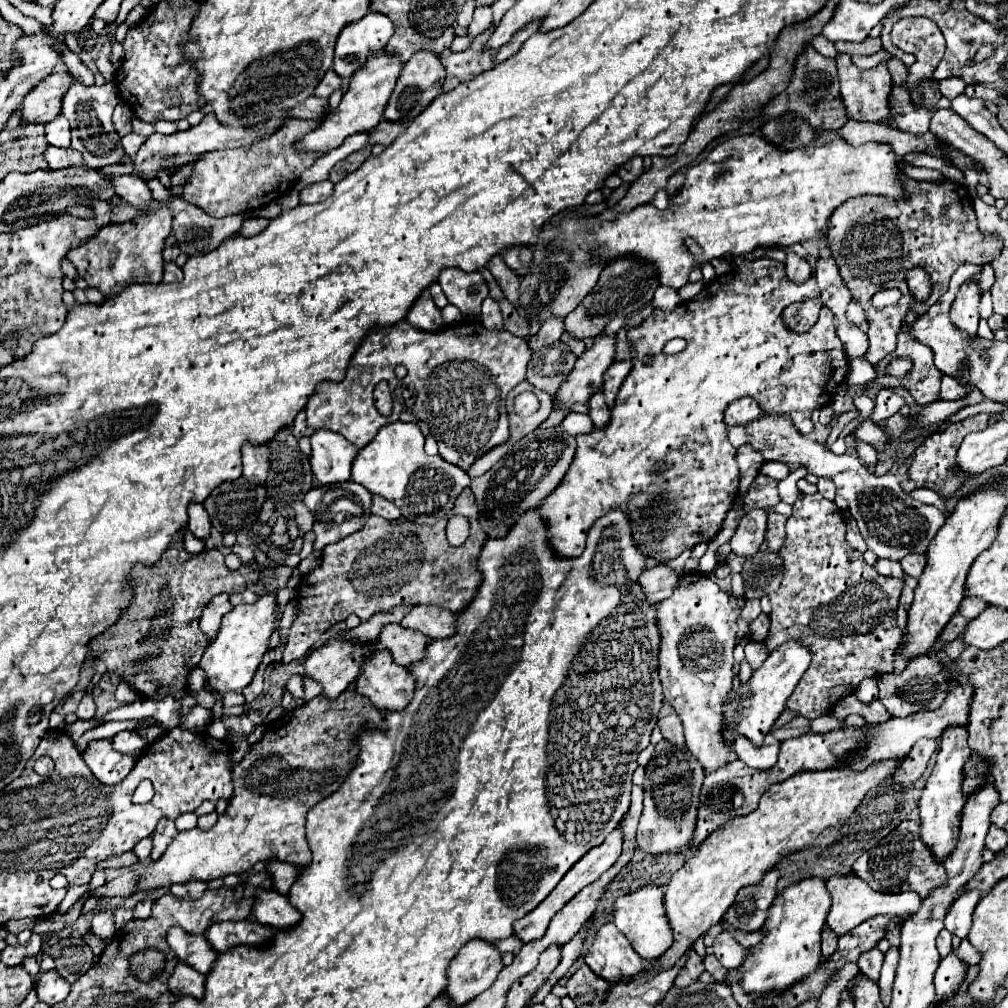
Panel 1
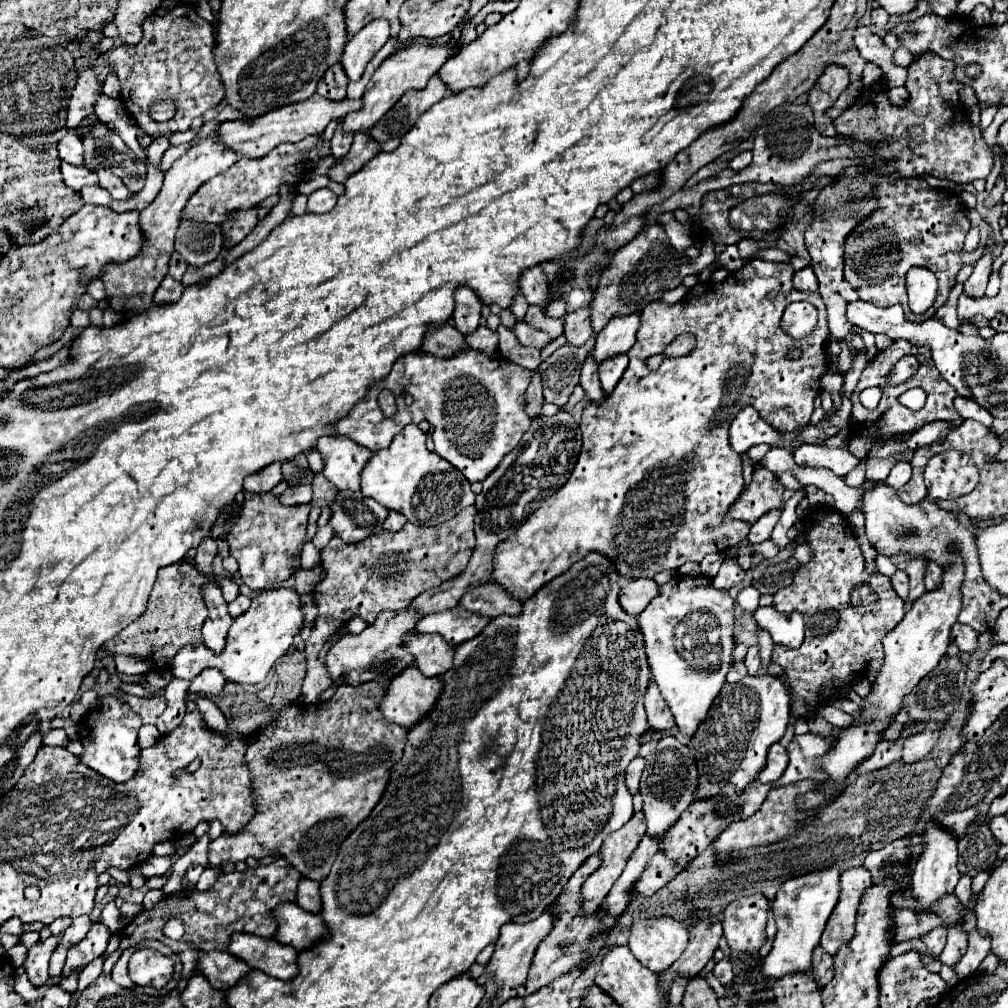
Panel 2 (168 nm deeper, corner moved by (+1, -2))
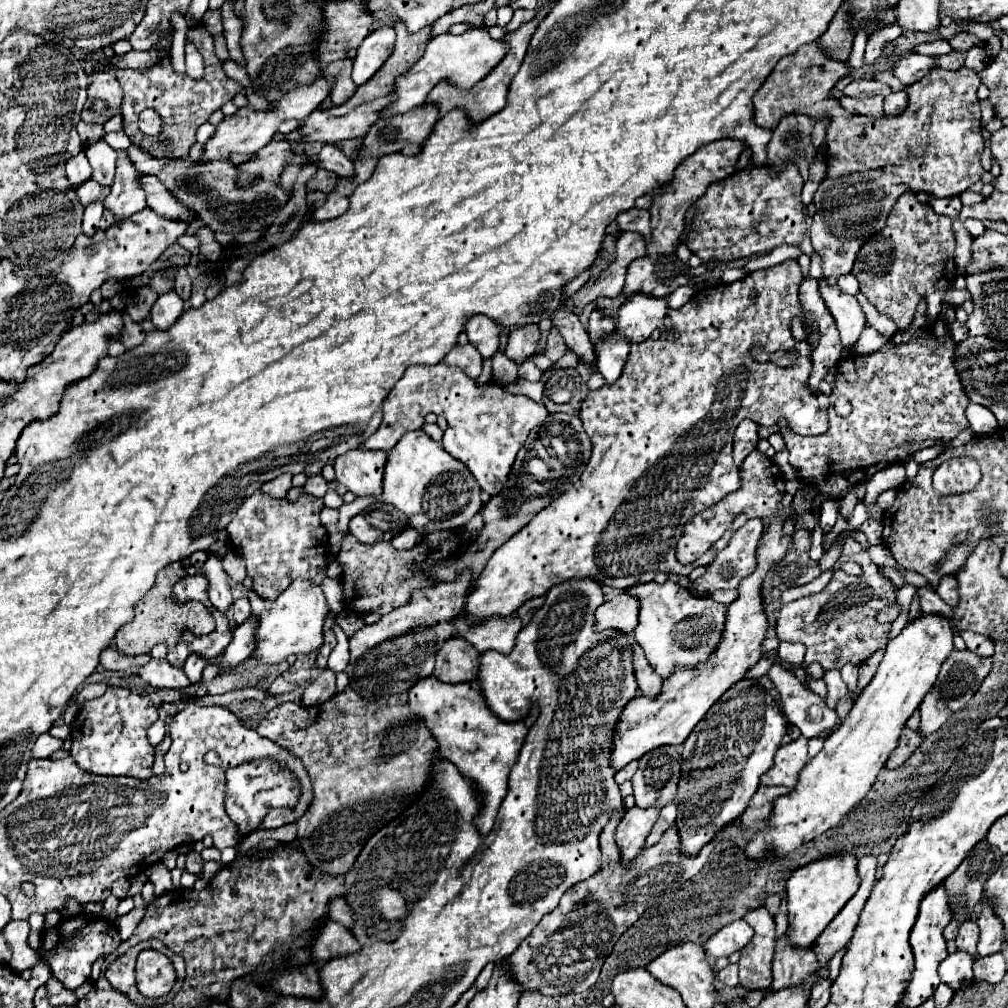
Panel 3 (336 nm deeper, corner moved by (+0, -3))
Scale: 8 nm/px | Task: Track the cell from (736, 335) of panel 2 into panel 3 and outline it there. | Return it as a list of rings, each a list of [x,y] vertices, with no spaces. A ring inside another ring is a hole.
[[[786,259],[780,265],[754,271],[742,281],[700,289],[682,309],[670,309],[672,331],[666,339],[646,339],[630,345],[622,375],[612,385],[606,383],[590,391],[582,401],[580,421],[592,441],[592,457],[586,471],[562,497],[556,497],[522,531],[494,551],[466,599],[466,617],[472,623],[482,623],[482,619],[494,615],[510,617],[522,603],[546,595],[550,587],[566,579],[588,577],[600,585],[628,589],[644,583],[642,575],[650,571],[690,575],[698,565],[710,563],[678,563],[676,543],[682,531],[674,529],[682,529],[690,515],[716,505],[724,495],[740,489],[738,467],[732,461],[732,437],[738,423],[750,419],[758,425],[774,427],[780,417],[786,417],[790,429],[798,435],[822,435],[828,431],[828,413],[820,411],[816,395],[808,391],[810,343],[806,339],[796,341],[788,327],[792,317],[804,315],[798,301],[802,279],[796,259]],[[754,289],[758,297],[750,299]],[[754,345],[766,351],[796,351],[798,359],[790,367],[756,363],[750,357]]]

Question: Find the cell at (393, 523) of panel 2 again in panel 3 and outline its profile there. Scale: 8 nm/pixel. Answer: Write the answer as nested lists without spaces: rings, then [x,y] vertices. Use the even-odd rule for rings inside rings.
[[[408,527],[408,529],[404,529],[402,533],[398,533],[390,543],[392,543],[396,549],[410,549],[410,547],[416,547],[420,541],[422,541],[422,535],[420,535],[416,529]]]

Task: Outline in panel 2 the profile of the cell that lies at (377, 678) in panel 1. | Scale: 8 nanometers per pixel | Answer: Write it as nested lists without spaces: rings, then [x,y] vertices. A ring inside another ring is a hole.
[[[409,666],[389,682],[379,706],[389,722],[411,728],[413,722],[429,712],[439,692],[441,678],[423,676],[415,666]]]

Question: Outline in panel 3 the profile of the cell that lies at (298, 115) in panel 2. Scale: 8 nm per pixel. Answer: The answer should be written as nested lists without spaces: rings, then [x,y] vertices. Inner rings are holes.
[[[394,95],[380,97],[376,101],[364,103],[352,109],[344,117],[334,117],[330,111],[316,109],[306,119],[306,125],[300,129],[306,141],[320,141],[320,143],[342,143],[348,139],[364,139],[370,127],[380,119],[378,111],[394,103]]]

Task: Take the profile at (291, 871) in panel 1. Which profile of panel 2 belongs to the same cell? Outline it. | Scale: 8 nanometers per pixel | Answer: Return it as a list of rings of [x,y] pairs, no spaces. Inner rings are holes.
[[[303,878],[301,884],[299,884],[299,890],[297,890],[297,900],[295,900],[301,908],[305,910],[311,910],[311,912],[317,912],[321,908],[319,904],[319,882],[313,882],[313,880],[307,880]]]

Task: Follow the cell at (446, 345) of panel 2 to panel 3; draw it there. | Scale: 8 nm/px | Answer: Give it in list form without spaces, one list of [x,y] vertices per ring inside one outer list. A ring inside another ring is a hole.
[[[468,343],[468,345],[456,345],[450,355],[446,355],[444,363],[460,367],[468,377],[476,379],[482,373],[482,355]]]

